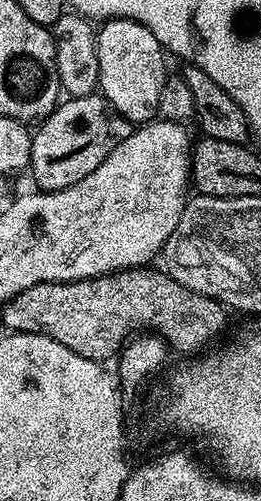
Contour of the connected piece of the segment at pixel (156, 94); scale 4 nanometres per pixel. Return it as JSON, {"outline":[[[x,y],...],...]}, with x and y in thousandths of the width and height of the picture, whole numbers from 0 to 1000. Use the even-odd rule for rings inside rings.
{"outline":[[[410,40],[372,58],[375,122],[383,124],[383,156],[375,174],[387,190],[425,208],[502,250],[540,251],[605,232],[613,212],[613,180],[628,172],[644,138],[640,114],[628,110],[621,86],[582,68],[582,60],[556,56],[517,40]]]}

